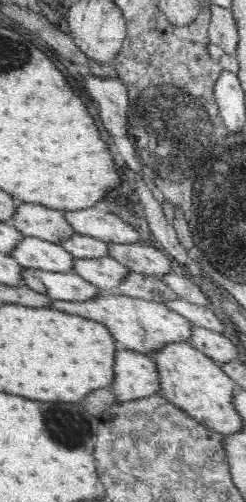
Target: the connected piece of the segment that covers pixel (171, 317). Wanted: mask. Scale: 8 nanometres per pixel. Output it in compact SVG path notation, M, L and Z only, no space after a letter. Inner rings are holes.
M116 290L102 291L102 294L98 294L86 302L52 300L51 307L70 315L79 315L104 324L111 331L117 350L128 349L150 355L153 351L160 350L170 343L191 343L192 341L192 323L183 315L168 309L165 304L128 297Z

